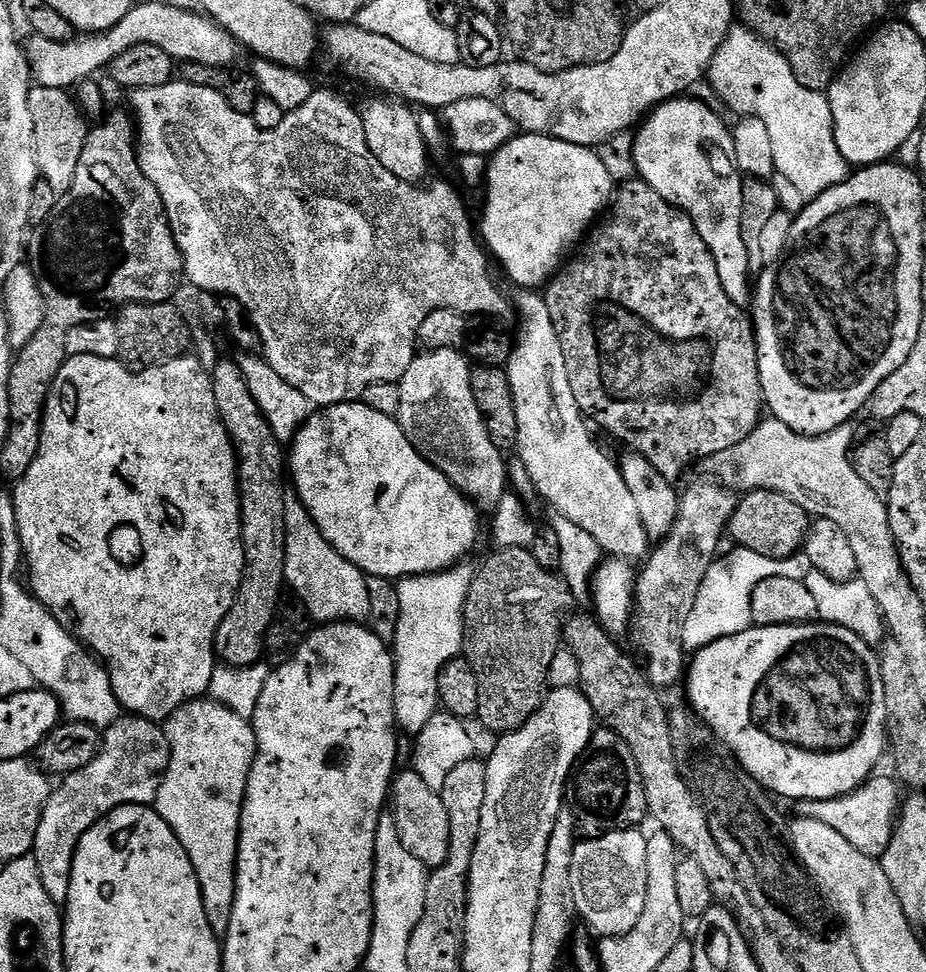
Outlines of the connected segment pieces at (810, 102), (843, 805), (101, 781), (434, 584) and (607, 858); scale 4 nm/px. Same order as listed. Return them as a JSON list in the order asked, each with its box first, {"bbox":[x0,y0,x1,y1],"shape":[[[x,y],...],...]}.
[{"bbox":[706,26,850,201],"shape":[[[743,26],[732,27],[726,34],[722,46],[718,46],[714,54],[706,80],[729,113],[740,112],[741,117],[753,116],[766,122],[766,131],[770,133],[770,142],[774,145],[777,173],[784,176],[786,182],[790,182],[790,186],[794,186],[794,190],[798,190],[798,194],[804,196],[807,201],[816,199],[826,190],[848,179],[850,165],[842,158],[834,138],[834,118],[830,114],[827,95],[806,90],[806,86],[802,86],[802,82],[794,78],[794,70],[790,70],[790,64],[786,62],[783,54],[771,44],[767,44],[761,36]]]},{"bbox":[799,774,902,857],"shape":[[[876,774],[869,779],[863,788],[851,796],[839,800],[806,800],[799,805],[799,815],[806,820],[826,822],[830,830],[838,830],[854,850],[862,850],[862,854],[883,857],[884,851],[890,846],[892,833],[898,827],[898,809],[902,804],[902,788],[891,775]]]},{"bbox":[30,714,171,906],"shape":[[[124,714],[103,729],[100,752],[94,762],[63,777],[53,787],[52,797],[42,810],[30,855],[38,862],[42,890],[50,894],[56,905],[63,906],[68,902],[72,863],[82,834],[86,834],[90,826],[97,824],[115,808],[127,804],[155,805],[156,795],[171,760],[167,731],[157,721]]]},{"bbox":[394,562,473,734],"shape":[[[461,562],[455,568],[449,568],[446,572],[433,572],[431,576],[409,576],[397,583],[396,588],[396,604],[400,607],[400,613],[396,616],[396,648],[394,644],[394,659],[396,661],[396,722],[401,733],[409,732],[415,734],[422,730],[422,726],[426,726],[426,722],[430,722],[430,718],[438,710],[438,674],[442,670],[442,666],[446,666],[450,661],[457,659],[461,655],[464,647],[464,603],[468,597],[468,591],[472,585],[473,569],[467,568],[467,563]]]},{"bbox":[570,830,648,937],"shape":[[[625,830],[623,832],[608,832],[604,836],[595,838],[584,838],[579,841],[574,850],[574,866],[570,866],[570,886],[574,886],[574,906],[576,907],[576,915],[581,921],[585,920],[594,931],[597,937],[605,936],[624,936],[630,930],[634,930],[634,926],[638,922],[638,918],[642,918],[642,910],[646,906],[646,886],[648,885],[648,875],[646,874],[646,846],[648,845],[648,836],[640,833],[640,830]]]}]

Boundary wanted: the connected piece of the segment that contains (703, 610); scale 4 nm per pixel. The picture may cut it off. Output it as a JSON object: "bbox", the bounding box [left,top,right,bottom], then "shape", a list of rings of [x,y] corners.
{"bbox":[682,546,813,652],"shape":[[[739,546],[733,547],[726,556],[721,555],[714,560],[702,580],[702,587],[698,590],[697,601],[686,618],[682,630],[683,647],[685,651],[695,652],[700,648],[713,644],[723,637],[730,637],[742,633],[750,628],[752,611],[750,602],[753,601],[754,588],[767,578],[791,578],[794,581],[804,581],[812,571],[813,563],[810,556],[802,550],[791,556],[790,559],[776,560],[766,558],[752,550]]]}

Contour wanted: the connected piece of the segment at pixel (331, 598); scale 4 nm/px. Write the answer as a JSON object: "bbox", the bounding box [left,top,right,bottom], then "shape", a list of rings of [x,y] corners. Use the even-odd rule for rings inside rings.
{"bbox":[284,495,372,625],"shape":[[[295,495],[284,497],[284,545],[286,558],[284,559],[284,582],[289,589],[296,591],[295,599],[299,601],[305,612],[317,625],[339,624],[341,622],[364,622],[372,612],[372,592],[368,589],[369,577],[357,570],[318,530],[314,518],[304,508],[304,504]]]}

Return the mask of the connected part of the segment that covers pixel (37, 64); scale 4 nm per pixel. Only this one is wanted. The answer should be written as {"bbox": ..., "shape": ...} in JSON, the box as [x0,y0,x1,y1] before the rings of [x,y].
{"bbox":[26,2,238,89],"shape":[[[158,2],[137,3],[136,7],[128,11],[126,18],[122,18],[122,22],[115,24],[110,31],[84,34],[79,38],[51,41],[35,34],[29,36],[26,40],[26,57],[32,79],[39,87],[75,89],[84,81],[91,81],[96,76],[95,72],[103,68],[105,71],[112,65],[114,58],[118,58],[118,54],[126,54],[126,50],[143,44],[166,50],[173,61],[198,64],[205,68],[228,68],[235,65],[232,63],[238,51],[236,39],[207,15],[187,8],[162,6]]]}

